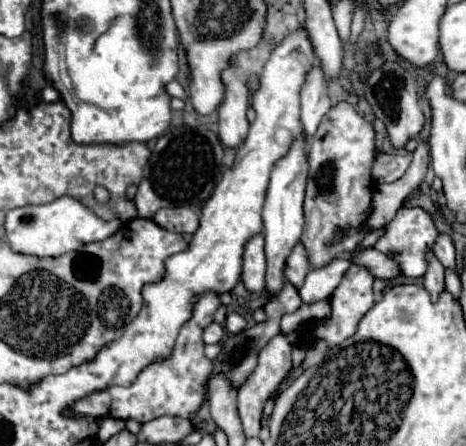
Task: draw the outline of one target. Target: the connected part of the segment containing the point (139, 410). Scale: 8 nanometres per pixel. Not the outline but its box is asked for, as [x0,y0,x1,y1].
[69,292,219,422]

